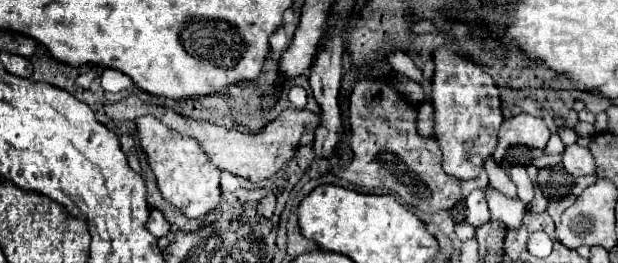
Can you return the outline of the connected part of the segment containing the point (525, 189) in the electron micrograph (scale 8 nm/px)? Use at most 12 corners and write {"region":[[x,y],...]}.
{"region":[[510,166],[508,176],[518,189],[518,198],[528,205],[534,198],[526,166]]}

